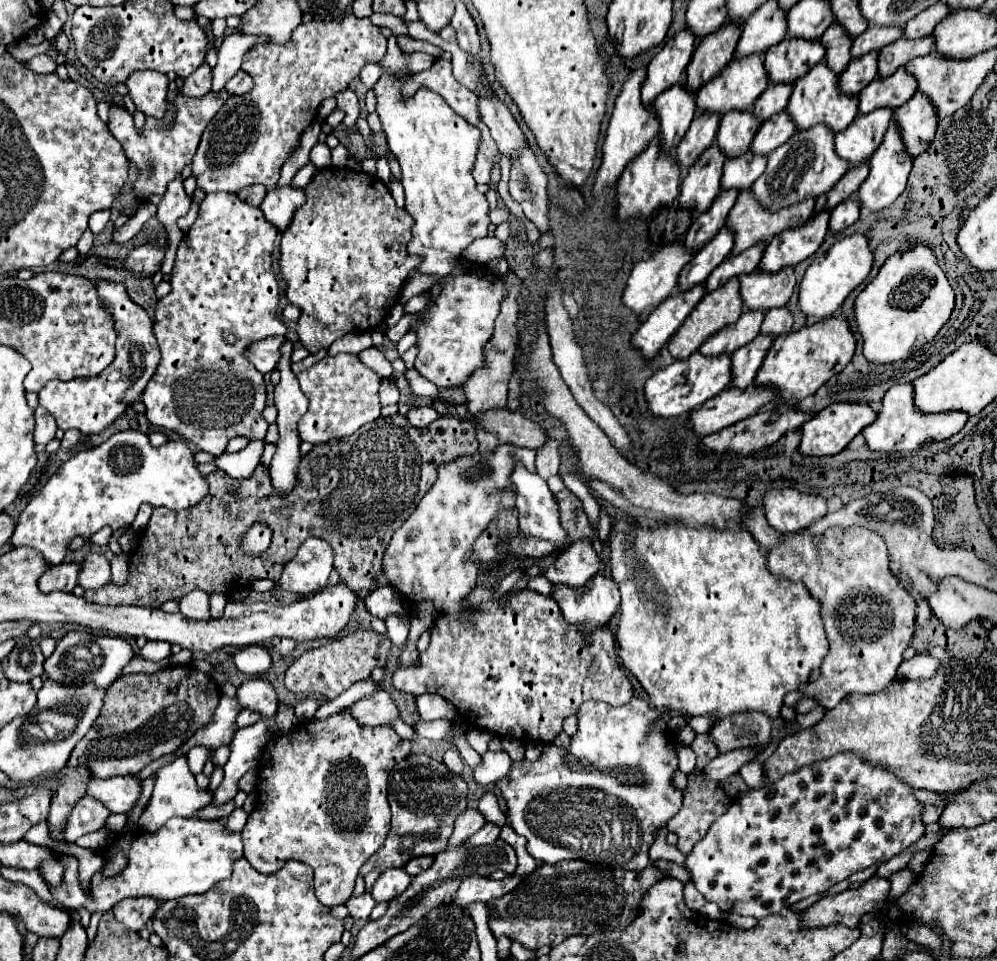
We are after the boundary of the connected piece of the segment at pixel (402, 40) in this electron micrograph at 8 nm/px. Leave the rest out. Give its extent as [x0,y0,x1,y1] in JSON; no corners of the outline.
[396,35,443,58]

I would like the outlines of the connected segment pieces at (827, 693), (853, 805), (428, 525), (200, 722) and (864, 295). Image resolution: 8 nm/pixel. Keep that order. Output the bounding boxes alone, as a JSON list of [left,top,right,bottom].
[[766,527,916,709],[686,751,926,919],[384,445,534,613],[68,665,220,779],[856,241,954,363]]

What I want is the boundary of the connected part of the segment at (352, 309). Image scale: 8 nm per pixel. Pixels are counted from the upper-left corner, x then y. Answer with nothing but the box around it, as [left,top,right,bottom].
[280,167,420,353]

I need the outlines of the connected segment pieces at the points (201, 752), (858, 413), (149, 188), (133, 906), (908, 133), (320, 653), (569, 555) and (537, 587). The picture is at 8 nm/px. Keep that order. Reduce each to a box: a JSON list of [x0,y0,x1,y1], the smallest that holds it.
[[186,747,208,775],[800,401,876,455],[108,91,230,199],[112,897,158,931],[894,93,938,157],[286,631,388,701],[546,541,600,587],[528,577,554,597]]

